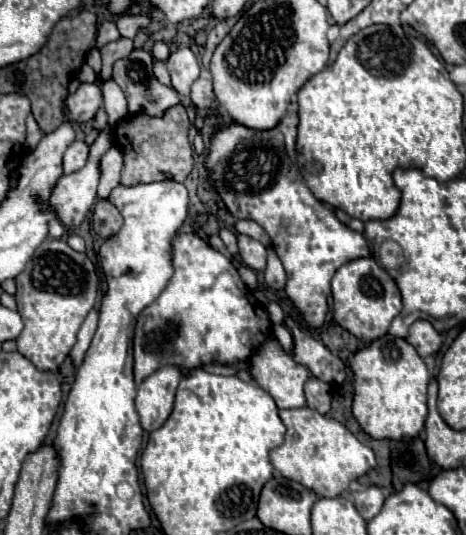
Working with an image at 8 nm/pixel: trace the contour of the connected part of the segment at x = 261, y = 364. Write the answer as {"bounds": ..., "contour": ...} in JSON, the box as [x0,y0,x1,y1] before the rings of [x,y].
{"bounds":[248,338,310,408],"contour":[[[270,338],[262,350],[254,352],[250,356],[248,364],[250,364],[248,370],[250,370],[252,378],[256,380],[256,384],[274,398],[278,408],[302,408],[302,406],[306,406],[306,398],[304,398],[304,390],[302,388],[304,388],[304,382],[308,380],[310,372],[308,372],[306,366],[296,364],[292,360],[292,356],[288,356],[282,350],[282,346],[278,344],[276,338]]]}

